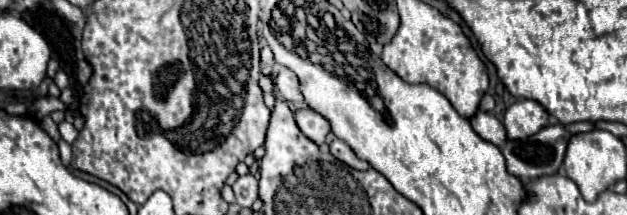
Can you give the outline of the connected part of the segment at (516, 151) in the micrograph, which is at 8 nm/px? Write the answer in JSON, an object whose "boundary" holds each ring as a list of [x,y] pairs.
{"boundary":[[[550,124],[526,140],[506,140],[500,150],[506,158],[506,170],[520,178],[540,178],[562,170],[562,158],[570,132],[562,124]]]}

